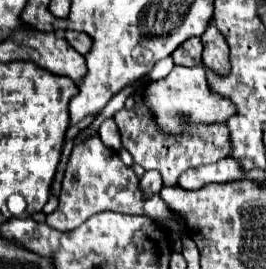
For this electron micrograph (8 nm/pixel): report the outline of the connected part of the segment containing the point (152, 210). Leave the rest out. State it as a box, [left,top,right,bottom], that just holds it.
[46,134,186,238]

